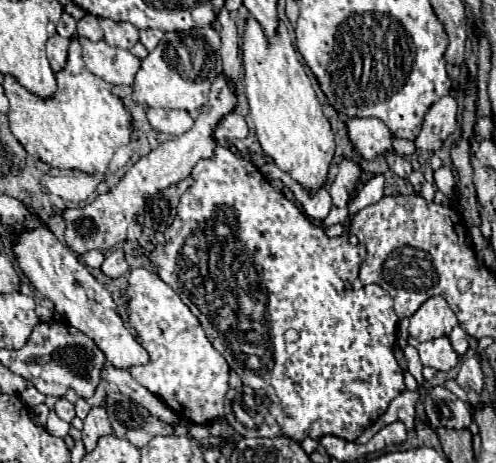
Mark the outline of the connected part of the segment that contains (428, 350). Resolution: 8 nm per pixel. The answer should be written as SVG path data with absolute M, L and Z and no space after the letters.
M447 337L419 343L417 351L421 355L421 363L427 367L433 367L437 371L449 371L459 363L459 355L453 351Z

